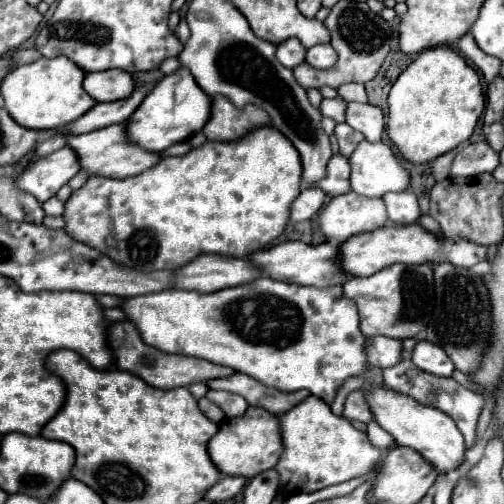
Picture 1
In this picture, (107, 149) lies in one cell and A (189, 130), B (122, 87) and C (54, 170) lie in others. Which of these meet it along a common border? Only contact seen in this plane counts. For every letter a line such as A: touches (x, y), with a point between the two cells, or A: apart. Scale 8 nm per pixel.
A: touches (138, 144)
B: apart
C: touches (76, 155)

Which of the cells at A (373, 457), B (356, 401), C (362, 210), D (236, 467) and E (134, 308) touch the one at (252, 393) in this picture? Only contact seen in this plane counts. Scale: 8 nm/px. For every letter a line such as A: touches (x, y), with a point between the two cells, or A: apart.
A: touches (293, 406)
B: apart
C: apart
D: touches (265, 409)
E: touches (271, 386)

